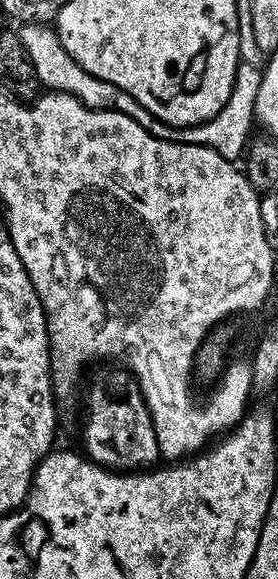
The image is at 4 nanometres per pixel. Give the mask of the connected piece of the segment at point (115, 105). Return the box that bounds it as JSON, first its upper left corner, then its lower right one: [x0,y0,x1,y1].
[19,22,262,162]

